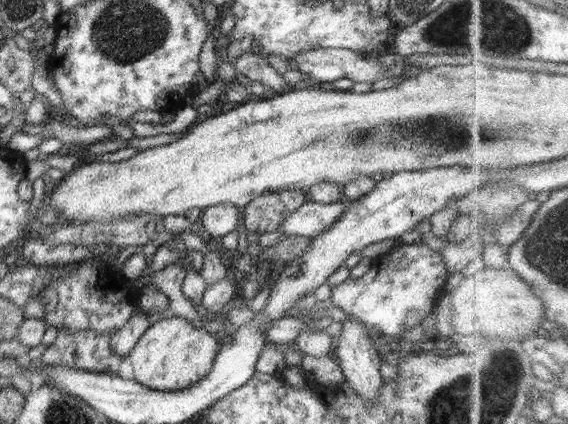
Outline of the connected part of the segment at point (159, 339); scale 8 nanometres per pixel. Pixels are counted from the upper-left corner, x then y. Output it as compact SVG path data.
M170 316L154 323L143 333L136 347L127 356L134 370L134 380L148 388L160 391L186 389L204 378L214 365L221 341L196 322Z

